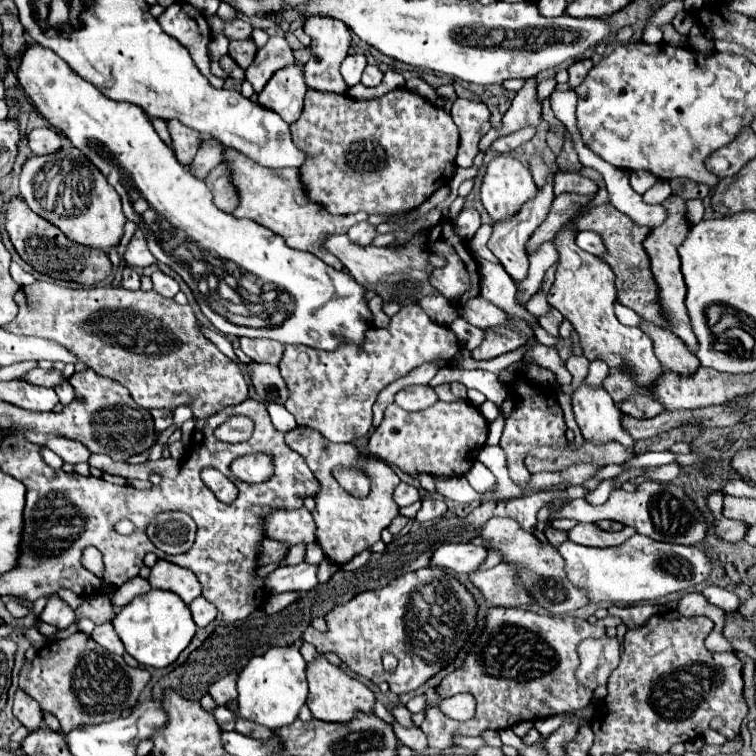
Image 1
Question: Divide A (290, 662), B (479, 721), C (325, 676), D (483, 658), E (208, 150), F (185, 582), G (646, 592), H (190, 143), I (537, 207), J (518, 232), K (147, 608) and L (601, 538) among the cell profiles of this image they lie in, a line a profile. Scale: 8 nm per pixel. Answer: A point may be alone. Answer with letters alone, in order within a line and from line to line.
A
B D
C
E
F
G
H
I J
K
L

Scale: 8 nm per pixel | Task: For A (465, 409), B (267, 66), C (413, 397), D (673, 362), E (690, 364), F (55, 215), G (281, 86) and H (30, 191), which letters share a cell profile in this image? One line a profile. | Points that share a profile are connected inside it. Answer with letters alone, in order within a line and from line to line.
A
B
C
D E
F H
G

